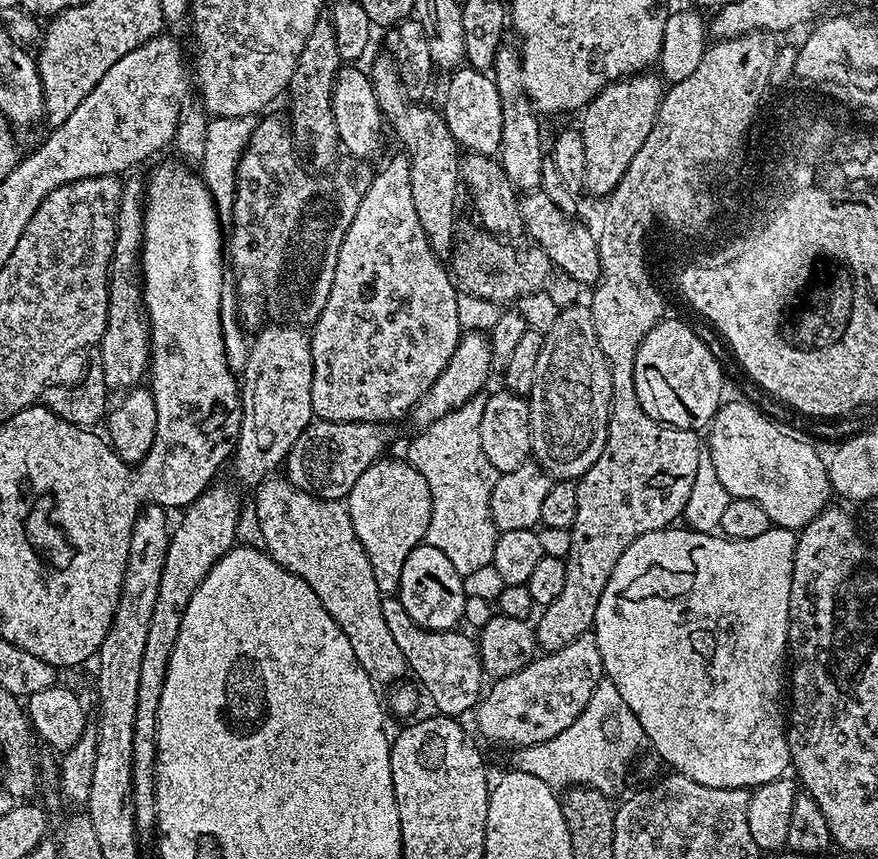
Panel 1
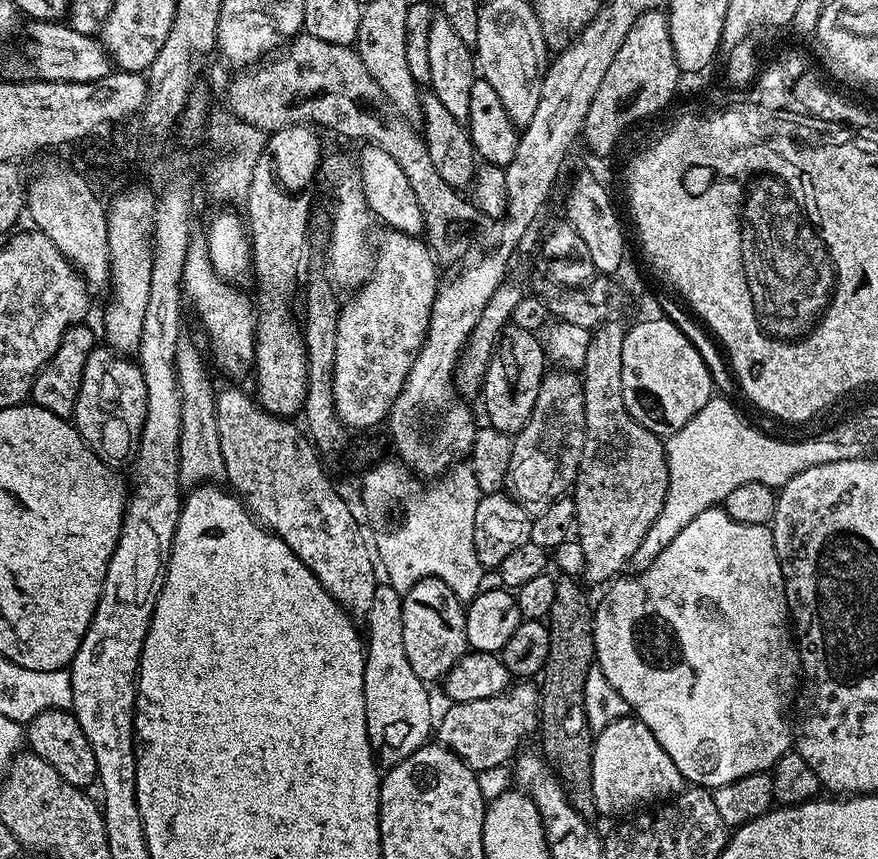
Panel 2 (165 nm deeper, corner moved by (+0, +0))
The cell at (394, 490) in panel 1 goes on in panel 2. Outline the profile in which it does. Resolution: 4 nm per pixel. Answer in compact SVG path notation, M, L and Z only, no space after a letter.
M387 582L377 583L374 598L370 602L370 610L366 617L366 651L364 654L364 701L366 702L366 726L368 741L373 753L381 765L391 766L402 762L414 750L429 743L434 732L434 716L432 720L432 700L428 697L429 685L414 674L410 666L410 658L406 658L406 642L402 642L402 596Z

